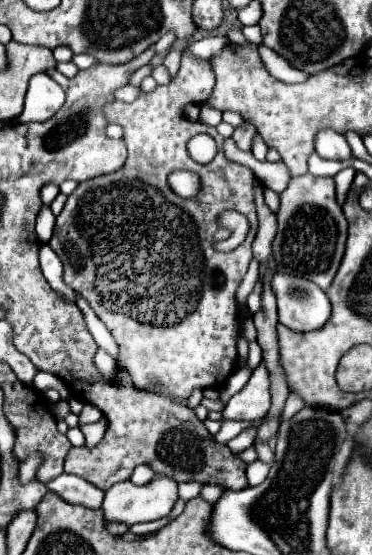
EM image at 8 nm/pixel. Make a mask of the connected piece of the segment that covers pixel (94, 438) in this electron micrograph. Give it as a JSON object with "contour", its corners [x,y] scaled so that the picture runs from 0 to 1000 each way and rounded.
{"contour":[[[269,755],[269,759],[242,762],[242,766],[215,766],[215,773],[220,773],[226,787],[231,787],[226,805],[258,805],[258,802],[274,795],[274,787],[280,787],[285,759],[280,759],[280,755]]]}

